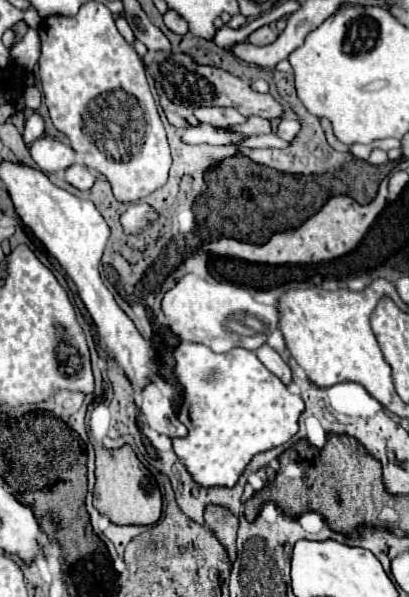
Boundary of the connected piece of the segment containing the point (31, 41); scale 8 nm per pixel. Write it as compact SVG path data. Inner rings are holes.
M30 28L26 38L22 38L22 42L18 42L16 46L16 62L24 70L32 70L38 58L40 58L40 36L36 28Z

